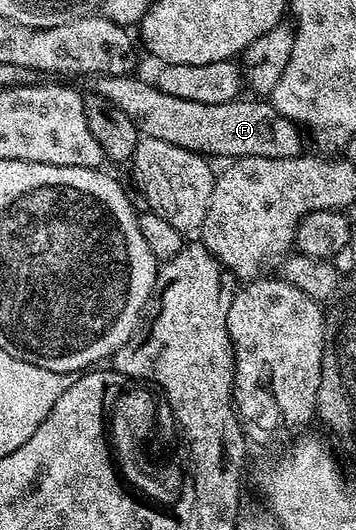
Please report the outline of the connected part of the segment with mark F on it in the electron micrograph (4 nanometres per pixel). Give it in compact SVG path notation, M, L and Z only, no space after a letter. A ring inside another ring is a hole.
M134 74L124 76L95 75L92 80L94 82L93 91L97 95L108 98L108 102L112 102L112 106L124 110L124 114L128 114L128 118L132 118L133 124L143 137L152 137L158 141L170 142L182 149L188 149L190 152L200 152L205 156L224 156L226 160L240 157L286 158L299 156L303 151L300 136L302 132L299 125L280 115L269 101L258 98L250 98L254 100L239 98L230 100L227 103L188 102L187 99L164 94L151 81L148 83L136 77L137 75Z

